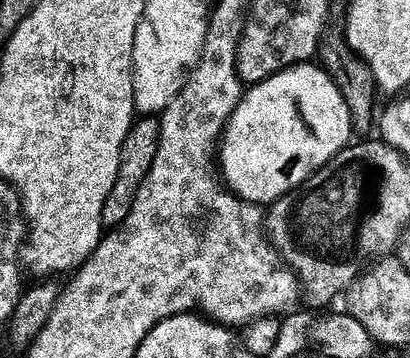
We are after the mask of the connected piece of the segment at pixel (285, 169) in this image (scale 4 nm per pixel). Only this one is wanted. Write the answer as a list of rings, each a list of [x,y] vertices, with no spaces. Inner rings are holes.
[[[310,62],[297,64],[277,75],[252,85],[233,111],[219,144],[219,170],[234,195],[262,206],[273,204],[299,185],[310,179],[313,173],[329,164],[352,141],[353,131],[350,110],[337,84],[328,72]]]

